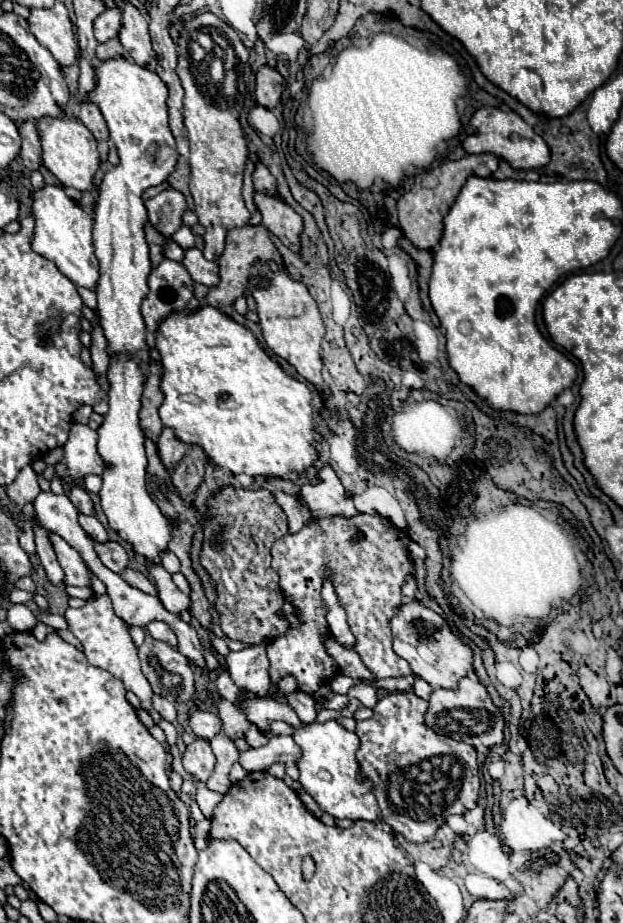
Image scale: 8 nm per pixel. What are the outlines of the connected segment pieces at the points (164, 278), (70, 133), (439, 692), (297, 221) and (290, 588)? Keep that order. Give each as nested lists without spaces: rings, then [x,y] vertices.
[[[162,260],[148,276],[148,296],[142,302],[142,318],[150,332],[172,310],[186,310],[194,302],[194,282],[180,262]]]
[[[44,116],[36,122],[38,136],[40,136],[40,146],[42,146],[42,164],[62,182],[62,186],[76,188],[80,192],[92,190],[92,176],[98,170],[100,156],[96,150],[96,140],[90,134],[90,130],[70,118],[52,118]]]
[[[462,678],[456,690],[436,688],[428,700],[428,710],[424,714],[424,722],[440,736],[448,736],[452,740],[462,740],[474,748],[478,746],[494,746],[504,740],[504,718],[498,708],[492,704],[486,688],[476,678]]]
[[[254,192],[254,204],[262,214],[262,224],[270,228],[274,236],[282,240],[284,246],[298,252],[300,250],[300,232],[302,232],[302,218],[278,196],[268,196],[262,192]]]
[[[358,514],[354,518],[332,518],[332,520],[322,520],[318,524],[306,524],[300,532],[286,534],[280,540],[274,542],[274,546],[272,546],[272,568],[280,576],[280,588],[284,592],[284,598],[290,600],[296,606],[296,616],[300,618],[300,628],[290,628],[282,638],[272,640],[266,648],[268,660],[270,660],[270,676],[272,676],[274,684],[284,674],[292,674],[292,676],[296,676],[300,690],[312,694],[314,690],[318,690],[320,682],[326,682],[332,676],[336,676],[336,664],[326,654],[324,644],[320,640],[322,634],[328,632],[326,608],[324,608],[322,598],[320,598],[320,588],[322,588],[324,578],[330,578],[334,582],[338,600],[348,614],[350,630],[356,636],[354,650],[360,654],[364,666],[372,672],[372,676],[382,680],[382,678],[390,678],[390,676],[412,674],[410,664],[394,654],[392,634],[390,634],[390,628],[388,628],[390,618],[400,610],[400,604],[402,604],[400,586],[412,574],[412,562],[410,562],[410,556],[408,556],[408,550],[406,550],[406,540],[408,540],[406,532],[402,532],[400,536],[394,534],[388,526],[384,526],[384,522],[378,516]]]

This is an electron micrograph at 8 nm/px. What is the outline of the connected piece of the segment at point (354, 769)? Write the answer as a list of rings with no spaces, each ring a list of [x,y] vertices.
[[[336,720],[328,722],[312,722],[294,728],[292,734],[294,742],[300,746],[298,770],[300,770],[300,784],[302,790],[308,792],[324,812],[332,814],[334,818],[350,818],[350,820],[376,820],[380,816],[376,798],[372,794],[370,782],[358,782],[358,762],[356,762],[356,748],[360,740],[354,732],[348,732]]]

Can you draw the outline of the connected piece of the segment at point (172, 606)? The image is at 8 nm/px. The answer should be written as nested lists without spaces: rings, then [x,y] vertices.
[[[146,562],[146,566],[148,566],[148,572],[150,572],[150,574],[154,576],[154,580],[156,580],[158,598],[162,600],[164,608],[166,608],[168,612],[174,612],[176,616],[178,616],[180,612],[188,610],[190,598],[176,588],[176,584],[172,582],[172,576],[166,572],[166,568],[164,568],[162,564],[154,564],[154,562]]]

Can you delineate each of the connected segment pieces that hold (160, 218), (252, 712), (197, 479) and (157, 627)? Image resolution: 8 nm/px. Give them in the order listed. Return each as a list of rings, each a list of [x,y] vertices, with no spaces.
[[[174,188],[156,194],[144,204],[148,210],[150,224],[154,224],[154,228],[158,228],[162,236],[172,236],[182,226],[182,214],[186,210],[186,202],[184,196]]]
[[[243,698],[238,702],[237,708],[240,712],[246,714],[248,722],[262,728],[262,732],[268,732],[270,724],[274,720],[284,720],[290,726],[300,726],[302,724],[300,718],[296,716],[296,712],[288,704],[282,704],[282,702],[274,699]]]
[[[192,446],[188,450],[186,458],[182,462],[178,462],[176,470],[172,472],[172,480],[174,480],[174,488],[178,488],[178,494],[182,498],[188,498],[202,484],[206,462],[208,462],[208,458],[204,456],[202,448],[198,448],[198,446]]]
[[[152,620],[150,624],[146,624],[146,632],[154,638],[154,640],[162,640],[168,642],[170,646],[176,648],[176,636],[172,632],[172,628],[168,624],[162,624],[160,620]]]

